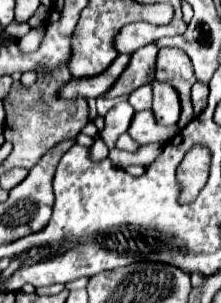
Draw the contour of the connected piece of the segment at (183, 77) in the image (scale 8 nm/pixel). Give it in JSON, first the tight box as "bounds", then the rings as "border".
{"bounds":[155,47,195,129],"border":[[[175,47],[159,49],[155,81],[169,83],[179,93],[181,117],[177,127],[183,129],[195,117],[191,107],[191,87],[195,83],[195,75],[193,75],[193,65],[189,61],[189,55],[183,49],[175,49]]]}

